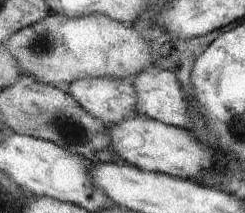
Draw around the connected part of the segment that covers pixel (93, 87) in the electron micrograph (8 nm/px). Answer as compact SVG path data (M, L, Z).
M86 77L67 89L90 114L109 126L119 125L137 114L139 96L134 80Z

